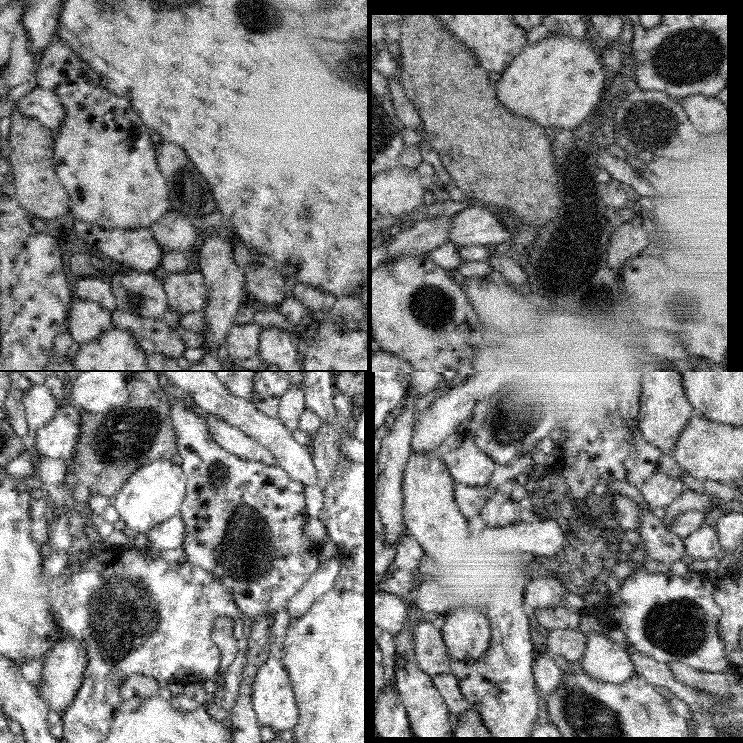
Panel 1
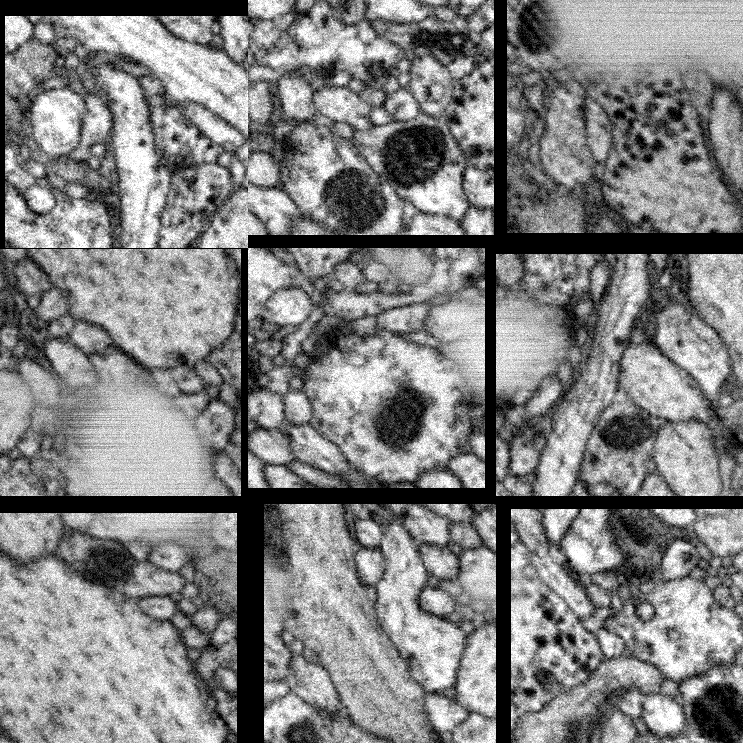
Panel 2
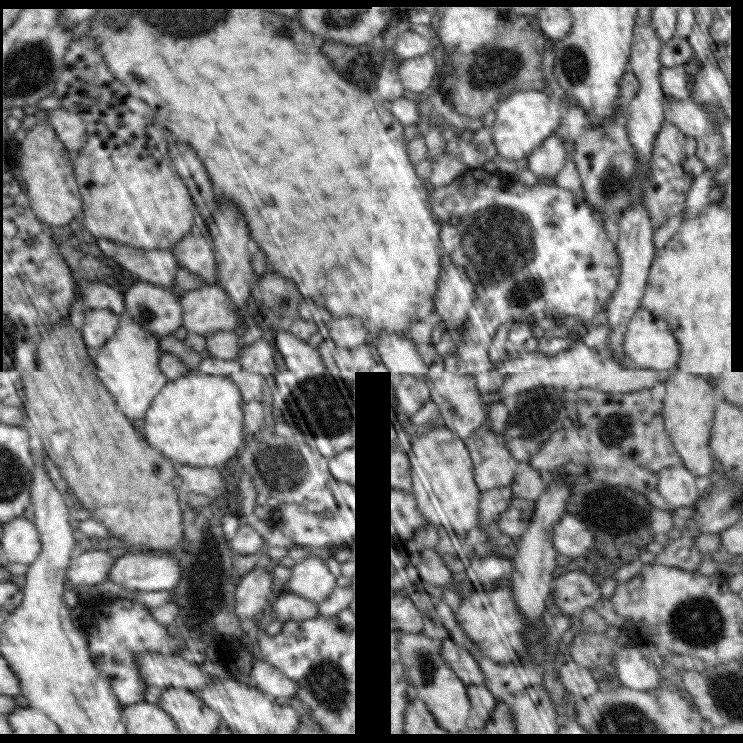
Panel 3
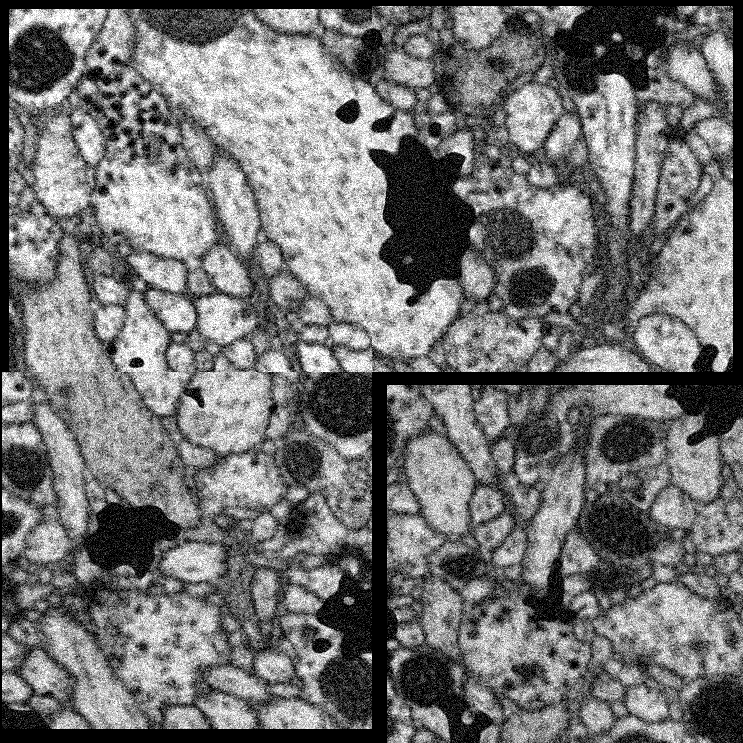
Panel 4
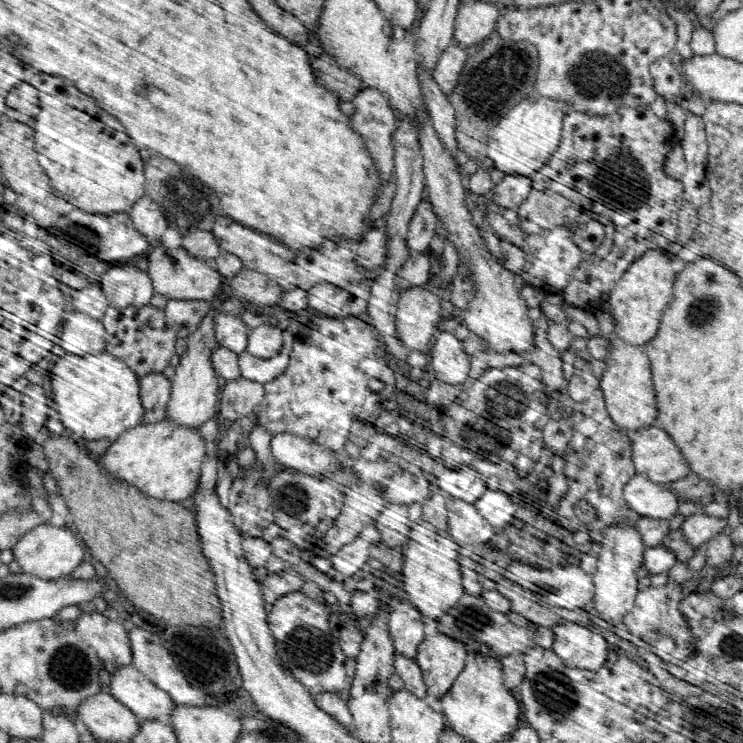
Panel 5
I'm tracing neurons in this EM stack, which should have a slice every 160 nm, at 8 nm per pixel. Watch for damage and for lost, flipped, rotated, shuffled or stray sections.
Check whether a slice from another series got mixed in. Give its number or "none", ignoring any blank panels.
none

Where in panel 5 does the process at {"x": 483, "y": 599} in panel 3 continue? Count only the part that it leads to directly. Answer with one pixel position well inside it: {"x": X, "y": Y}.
{"x": 442, "y": 658}

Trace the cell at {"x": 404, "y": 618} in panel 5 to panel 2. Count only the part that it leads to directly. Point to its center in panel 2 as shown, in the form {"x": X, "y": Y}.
{"x": 482, "y": 190}

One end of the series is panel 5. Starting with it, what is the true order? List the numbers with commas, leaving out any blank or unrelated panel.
5, 1, 3, 4, 2

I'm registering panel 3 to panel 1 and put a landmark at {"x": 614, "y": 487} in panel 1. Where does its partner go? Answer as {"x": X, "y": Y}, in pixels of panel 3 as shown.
{"x": 630, "y": 485}

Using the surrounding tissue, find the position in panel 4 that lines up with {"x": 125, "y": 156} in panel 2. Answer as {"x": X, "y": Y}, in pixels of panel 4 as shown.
{"x": 606, "y": 145}

